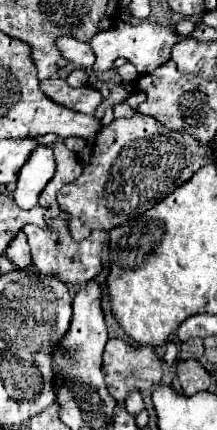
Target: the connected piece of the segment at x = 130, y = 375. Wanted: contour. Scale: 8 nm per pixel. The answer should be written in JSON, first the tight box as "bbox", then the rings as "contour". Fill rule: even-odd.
{"bbox":[102,338,164,404],"contour":[[[114,338],[114,340],[108,340],[108,344],[106,344],[102,372],[104,372],[104,380],[106,380],[106,386],[108,386],[108,392],[112,394],[112,398],[116,402],[124,404],[128,394],[132,390],[136,390],[138,384],[158,384],[162,380],[162,366],[164,366],[164,358],[158,356],[156,348],[130,346],[128,342]]]}

